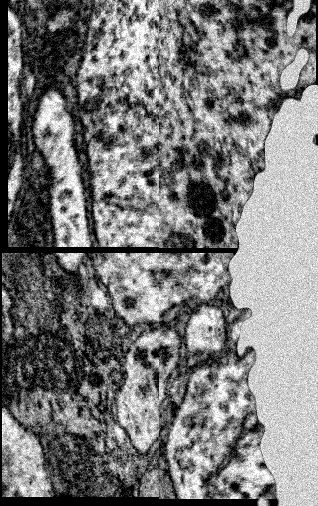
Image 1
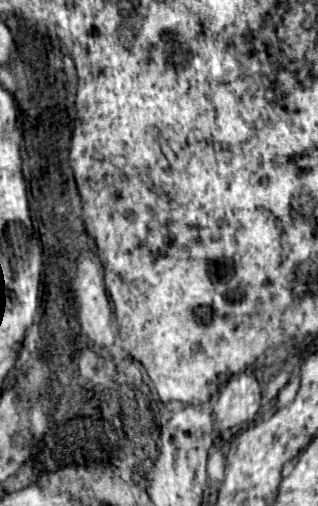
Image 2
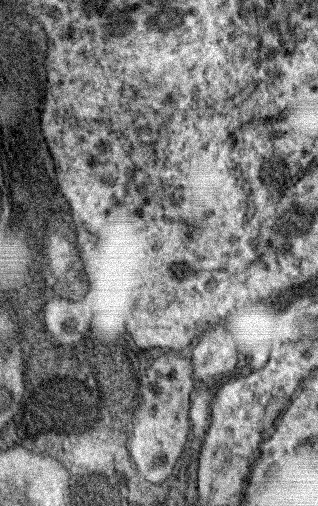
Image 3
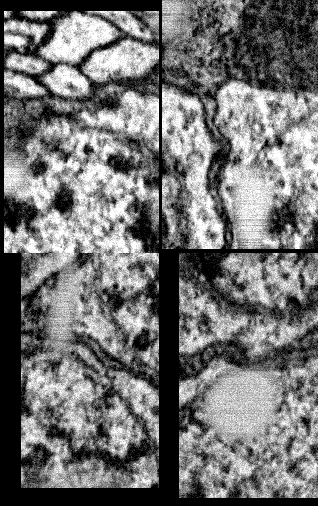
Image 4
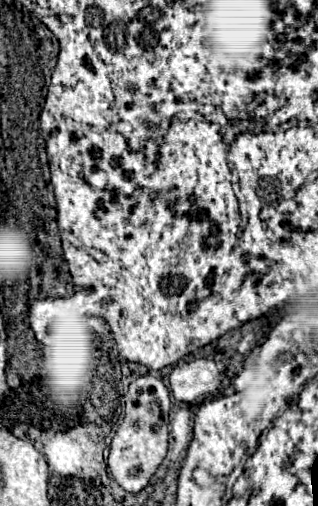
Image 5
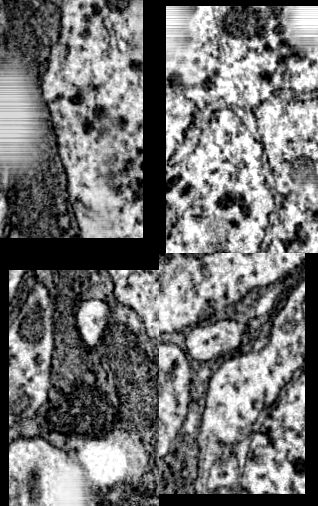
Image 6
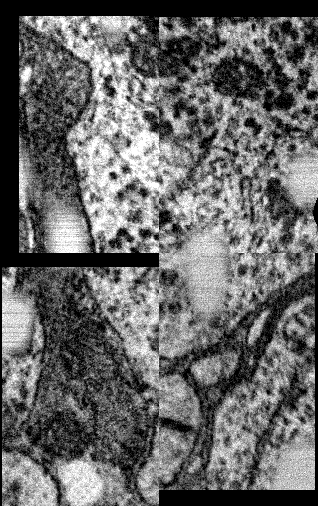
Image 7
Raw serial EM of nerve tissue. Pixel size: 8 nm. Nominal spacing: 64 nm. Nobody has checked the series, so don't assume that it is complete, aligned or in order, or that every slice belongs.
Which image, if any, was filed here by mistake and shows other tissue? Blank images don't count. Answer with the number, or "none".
4

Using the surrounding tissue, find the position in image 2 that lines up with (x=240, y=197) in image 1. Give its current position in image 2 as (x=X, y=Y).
(x=266, y=256)

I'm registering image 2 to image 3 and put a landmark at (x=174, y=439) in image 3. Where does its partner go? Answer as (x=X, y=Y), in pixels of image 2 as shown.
(x=192, y=494)

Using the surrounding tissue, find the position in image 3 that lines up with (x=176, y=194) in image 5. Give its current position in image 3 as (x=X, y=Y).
(x=181, y=195)

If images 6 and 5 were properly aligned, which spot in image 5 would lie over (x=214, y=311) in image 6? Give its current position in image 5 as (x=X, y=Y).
(x=193, y=355)

